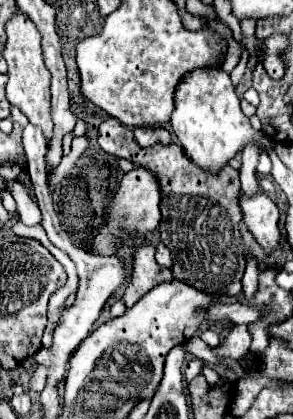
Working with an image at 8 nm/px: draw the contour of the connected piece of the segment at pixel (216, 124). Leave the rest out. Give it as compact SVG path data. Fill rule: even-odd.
M222 68L190 72L178 84L174 92L174 102L176 110L170 120L172 132L184 154L204 172L220 172L248 144L256 144L258 150L266 154L274 148L274 142L270 138L250 126L250 120L240 110L240 98L232 88L230 76Z

